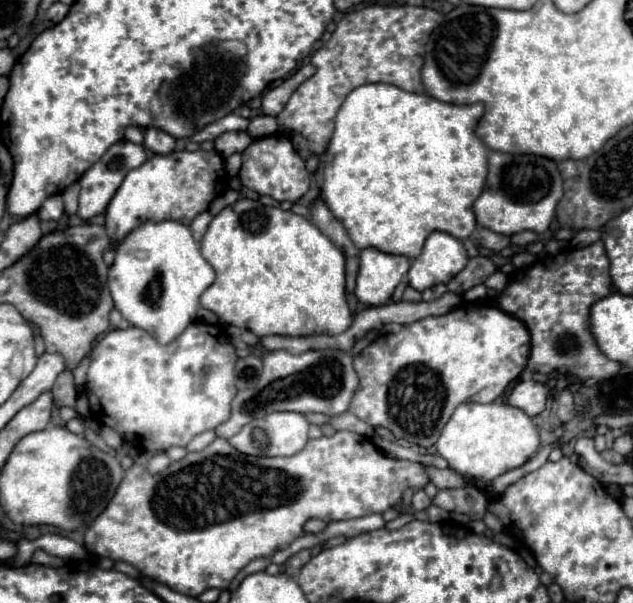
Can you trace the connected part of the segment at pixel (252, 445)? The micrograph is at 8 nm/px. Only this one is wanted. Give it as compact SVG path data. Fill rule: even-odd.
M279 412L279 414L267 414L263 418L255 418L255 422L249 422L247 426L243 426L243 430L239 430L239 434L231 436L229 442L239 452L249 456L293 456L305 448L309 440L307 430L309 430L309 422L305 420L303 414Z

